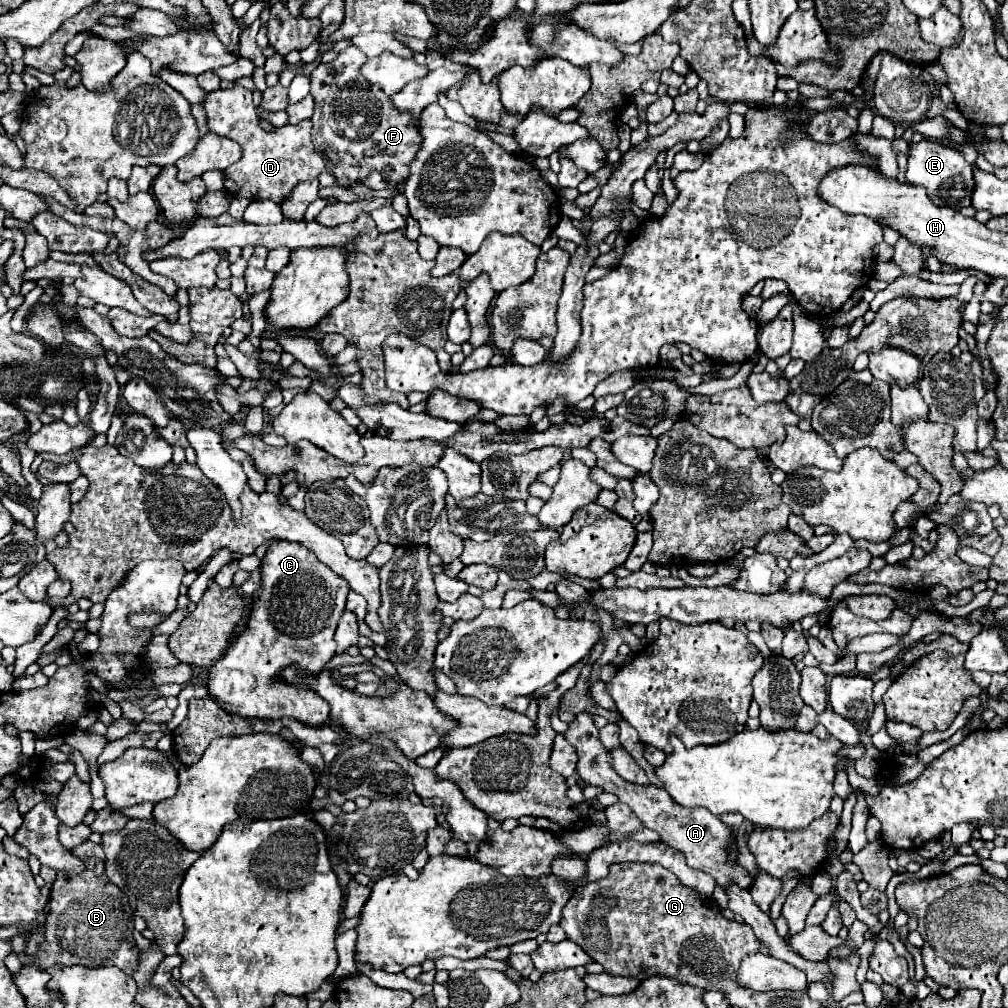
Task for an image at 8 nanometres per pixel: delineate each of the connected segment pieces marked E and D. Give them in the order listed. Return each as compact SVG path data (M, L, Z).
M921 140L919 144L909 146L909 160L907 160L907 182L915 186L923 186L929 194L929 198L941 202L943 206L953 206L955 210L961 210L965 206L971 206L973 196L973 168L963 154L945 142L935 140Z
M241 86L209 92L203 106L211 132L223 134L235 142L243 142L243 158L225 170L225 190L229 194L247 200L273 200L281 204L299 182L313 180L323 170L327 170L327 158L323 154L317 154L311 144L311 120L265 132L259 126L259 116L255 112L251 92Z

